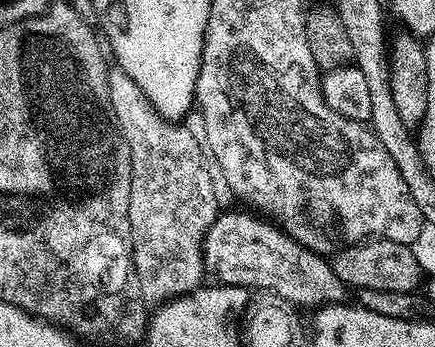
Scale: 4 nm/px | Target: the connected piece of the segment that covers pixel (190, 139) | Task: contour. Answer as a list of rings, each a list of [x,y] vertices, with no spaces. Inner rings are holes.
[[[112,68],[107,78],[109,103],[113,103],[113,111],[119,120],[123,138],[127,141],[131,160],[129,227],[133,239],[133,263],[137,267],[137,283],[141,283],[141,295],[148,306],[158,307],[172,301],[174,297],[192,293],[204,284],[203,236],[221,212],[219,197],[215,194],[215,181],[211,178],[212,166],[200,138],[198,141],[186,129],[186,124],[162,117],[151,105],[145,91],[137,87],[137,83],[124,69]]]

